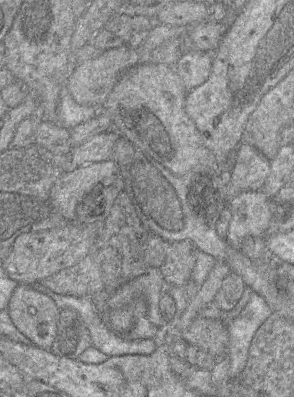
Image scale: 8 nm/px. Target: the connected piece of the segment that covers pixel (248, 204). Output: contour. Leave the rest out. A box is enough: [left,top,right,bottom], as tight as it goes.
[226,190,272,248]

